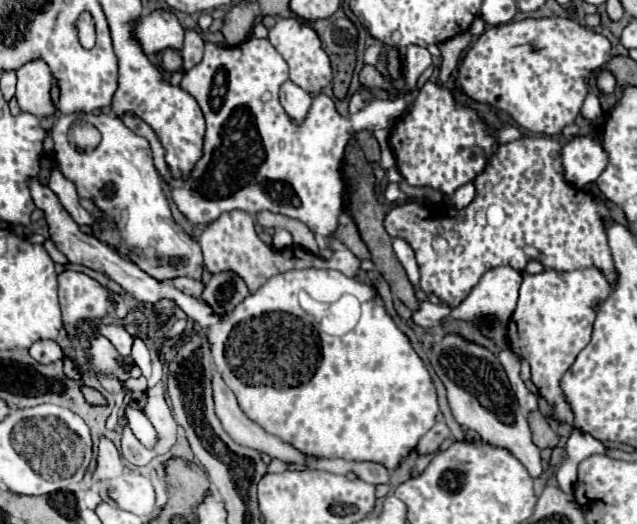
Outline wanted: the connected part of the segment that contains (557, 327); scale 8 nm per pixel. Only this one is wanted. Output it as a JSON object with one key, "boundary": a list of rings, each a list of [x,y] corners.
{"boundary":[[[596,267],[578,271],[546,269],[538,275],[524,275],[520,287],[520,307],[516,307],[510,319],[508,339],[512,351],[530,363],[532,383],[536,385],[538,395],[552,407],[552,413],[544,415],[552,427],[562,423],[574,425],[572,407],[560,389],[560,377],[564,377],[564,373],[572,367],[572,361],[576,361],[580,349],[584,349],[592,339],[596,309],[606,301],[612,289],[614,285]]]}

